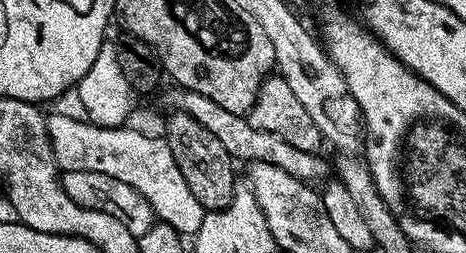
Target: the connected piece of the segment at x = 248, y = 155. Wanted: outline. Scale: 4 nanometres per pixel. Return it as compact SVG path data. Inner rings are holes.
M187 90L181 91L179 94L181 95L179 107L191 114L198 122L202 122L202 126L206 126L206 130L210 130L210 134L214 134L214 138L218 138L218 142L222 142L222 146L226 146L228 153L237 161L270 162L274 166L286 170L286 174L294 174L294 178L305 182L317 182L316 180L320 179L323 181L325 179L323 176L330 172L329 161L327 164L322 158L323 155L294 150L294 146L290 146L276 134L250 126L250 122L244 116L234 114L230 110L222 110L222 106L218 106L218 102L214 102L208 96Z

